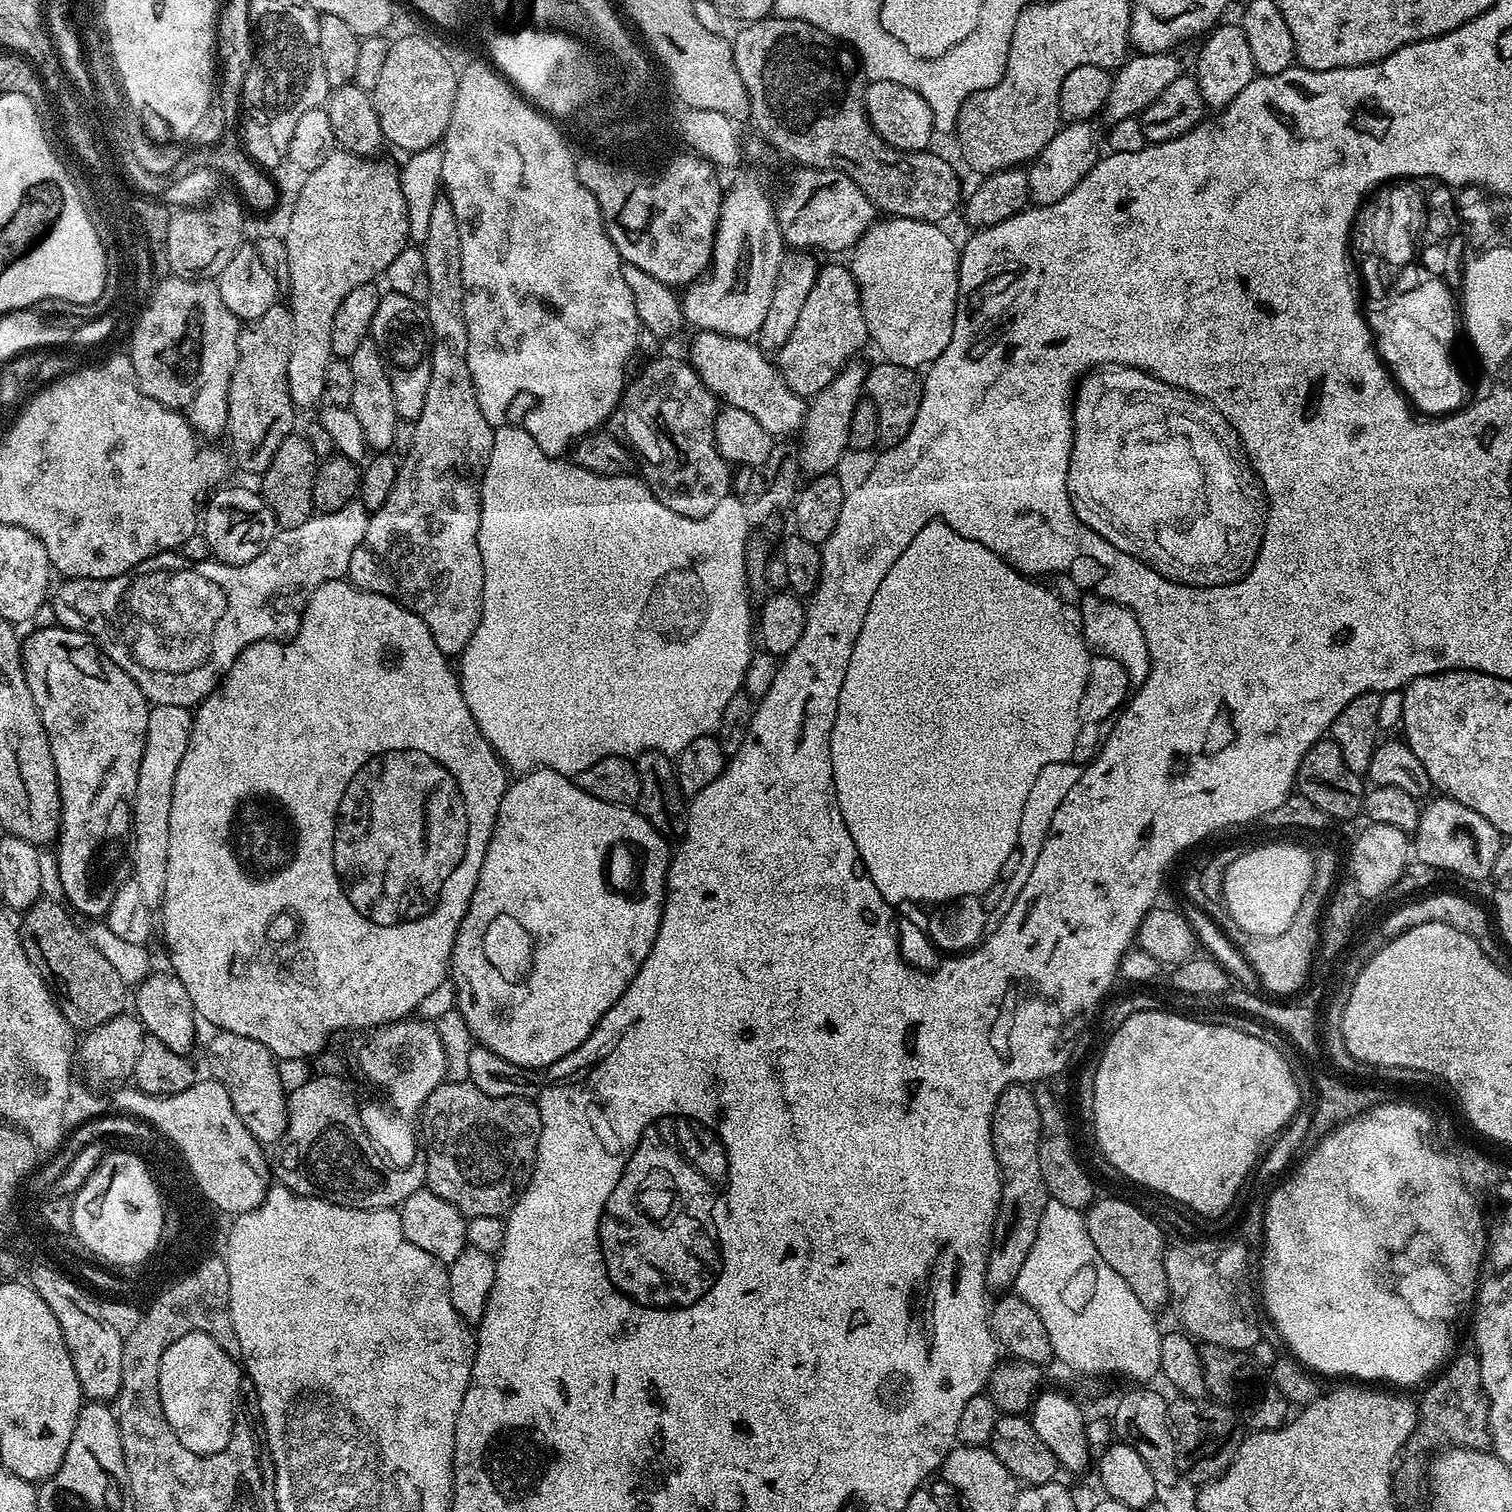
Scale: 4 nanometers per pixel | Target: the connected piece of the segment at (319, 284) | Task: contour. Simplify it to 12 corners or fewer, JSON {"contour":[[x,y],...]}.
{"contour":[[333,150],[282,237],[288,385],[325,399],[330,326],[410,244],[396,164]]}

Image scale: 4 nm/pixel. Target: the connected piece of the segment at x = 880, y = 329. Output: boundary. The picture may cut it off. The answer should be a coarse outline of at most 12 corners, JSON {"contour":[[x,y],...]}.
{"contour":[[880,218],[850,249],[868,339],[901,370],[954,334],[960,253]]}

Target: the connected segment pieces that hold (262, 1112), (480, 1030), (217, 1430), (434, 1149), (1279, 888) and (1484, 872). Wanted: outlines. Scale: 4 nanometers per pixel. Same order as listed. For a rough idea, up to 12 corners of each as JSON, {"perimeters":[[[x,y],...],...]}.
{"perimeters":[[[217,1031],[211,1079],[262,1146],[288,1125],[286,1087],[262,1042]],[[509,783],[450,979],[477,1045],[546,1070],[654,946],[635,807]],[[201,1331],[159,1362],[171,1429],[199,1456],[235,1424],[242,1370]],[[449,1079],[420,1107],[426,1187],[503,1217],[540,1110]],[[1300,844],[1248,848],[1222,904],[1247,936],[1280,936],[1312,885]],[[1462,802],[1423,805],[1415,859],[1487,881],[1500,832]]]}

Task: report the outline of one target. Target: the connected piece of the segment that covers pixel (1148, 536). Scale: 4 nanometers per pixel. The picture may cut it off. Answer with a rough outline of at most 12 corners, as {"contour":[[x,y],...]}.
{"contour":[[1085,375],[1076,519],[1175,584],[1248,573],[1266,497],[1214,405]]}

